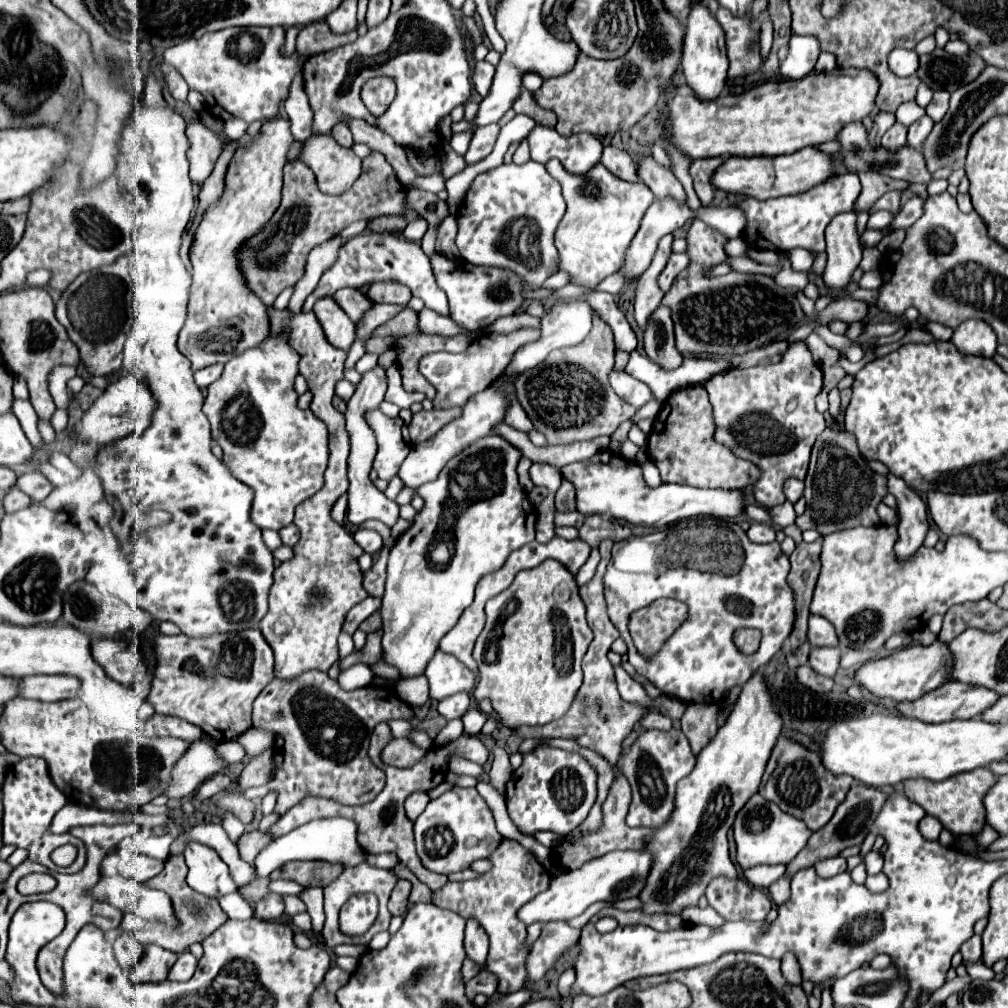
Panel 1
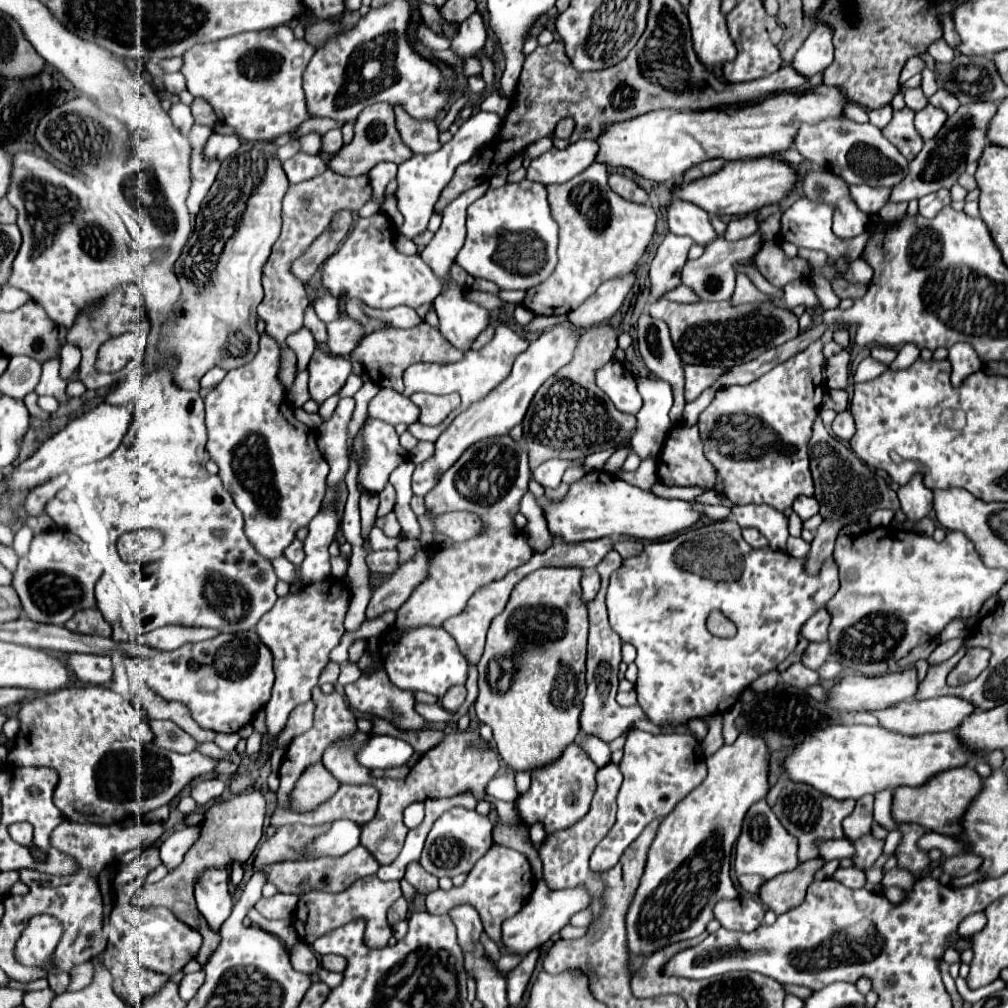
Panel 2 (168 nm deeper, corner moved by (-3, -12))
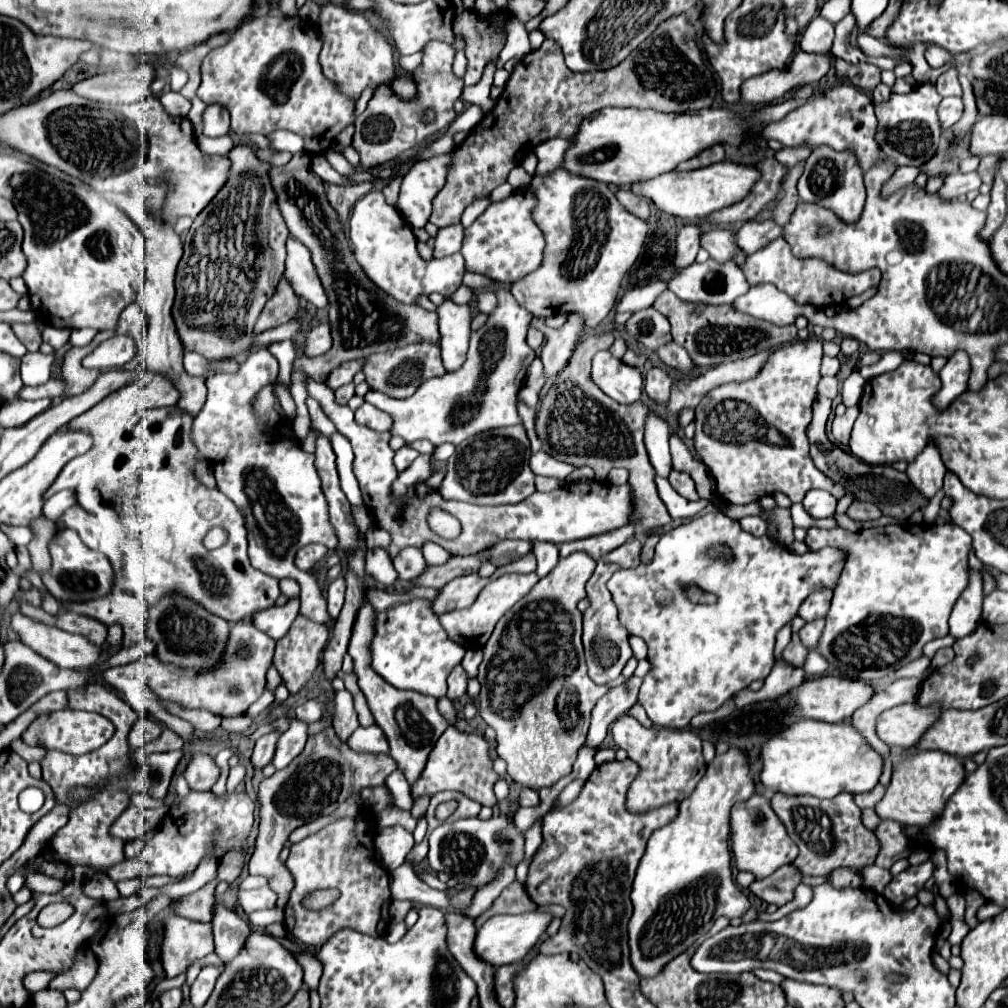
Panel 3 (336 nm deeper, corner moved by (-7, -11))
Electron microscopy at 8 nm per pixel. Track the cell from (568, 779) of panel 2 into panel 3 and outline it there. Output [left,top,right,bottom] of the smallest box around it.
[587,675,641,747]

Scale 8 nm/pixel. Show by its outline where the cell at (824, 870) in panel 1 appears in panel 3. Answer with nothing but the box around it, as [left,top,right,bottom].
[865,865,891,893]

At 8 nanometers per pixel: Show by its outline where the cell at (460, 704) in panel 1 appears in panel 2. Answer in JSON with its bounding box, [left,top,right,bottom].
[441,686,467,712]

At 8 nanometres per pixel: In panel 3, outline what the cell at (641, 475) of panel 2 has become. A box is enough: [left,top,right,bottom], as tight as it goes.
[657,477,707,521]

